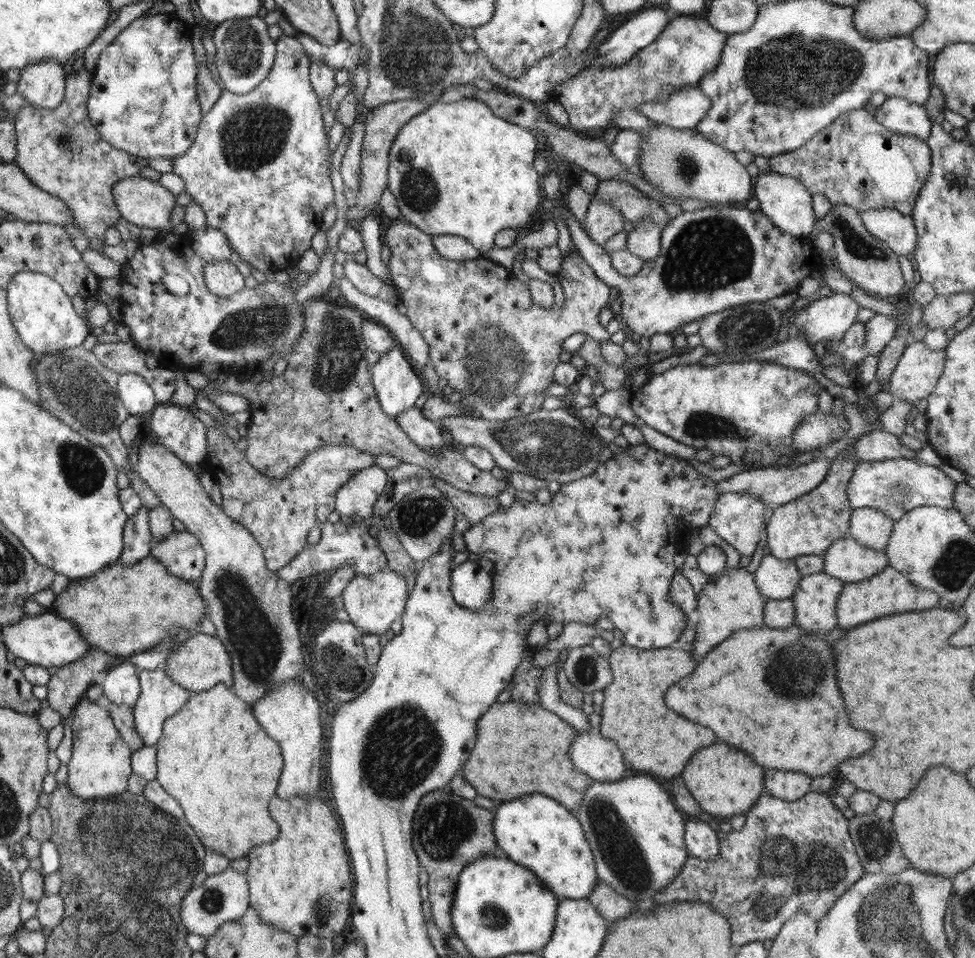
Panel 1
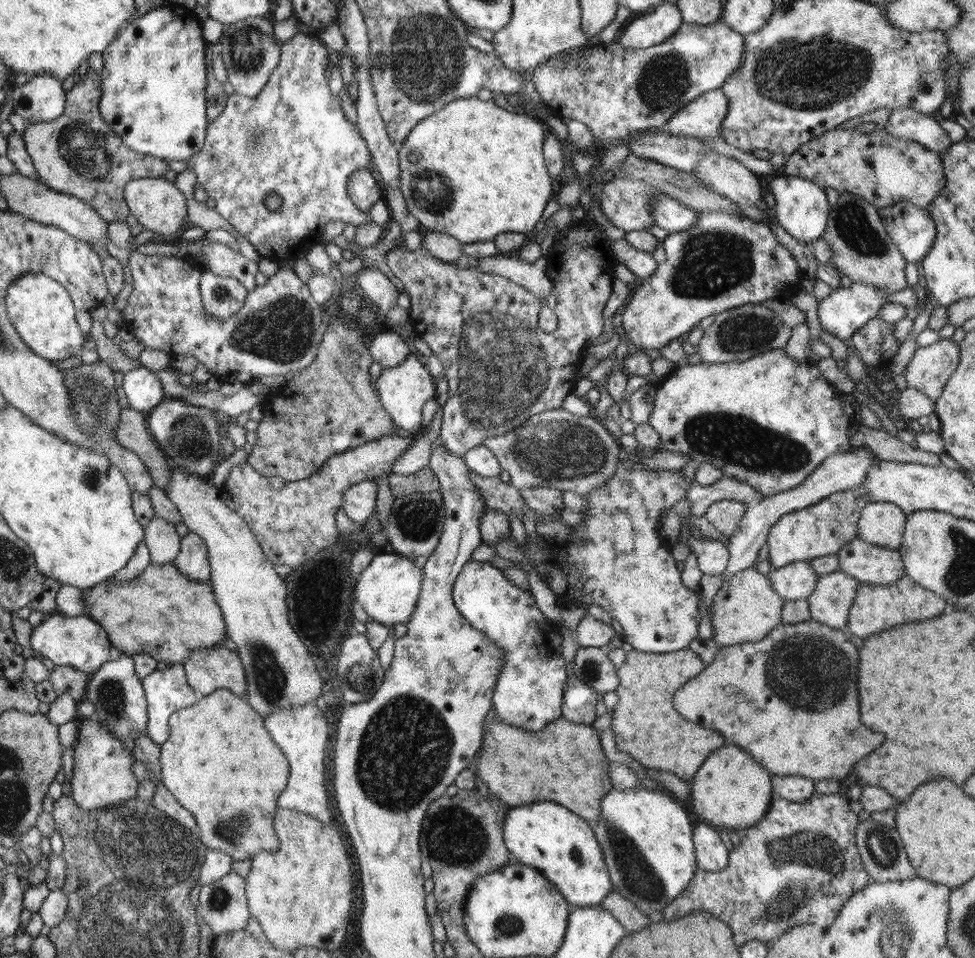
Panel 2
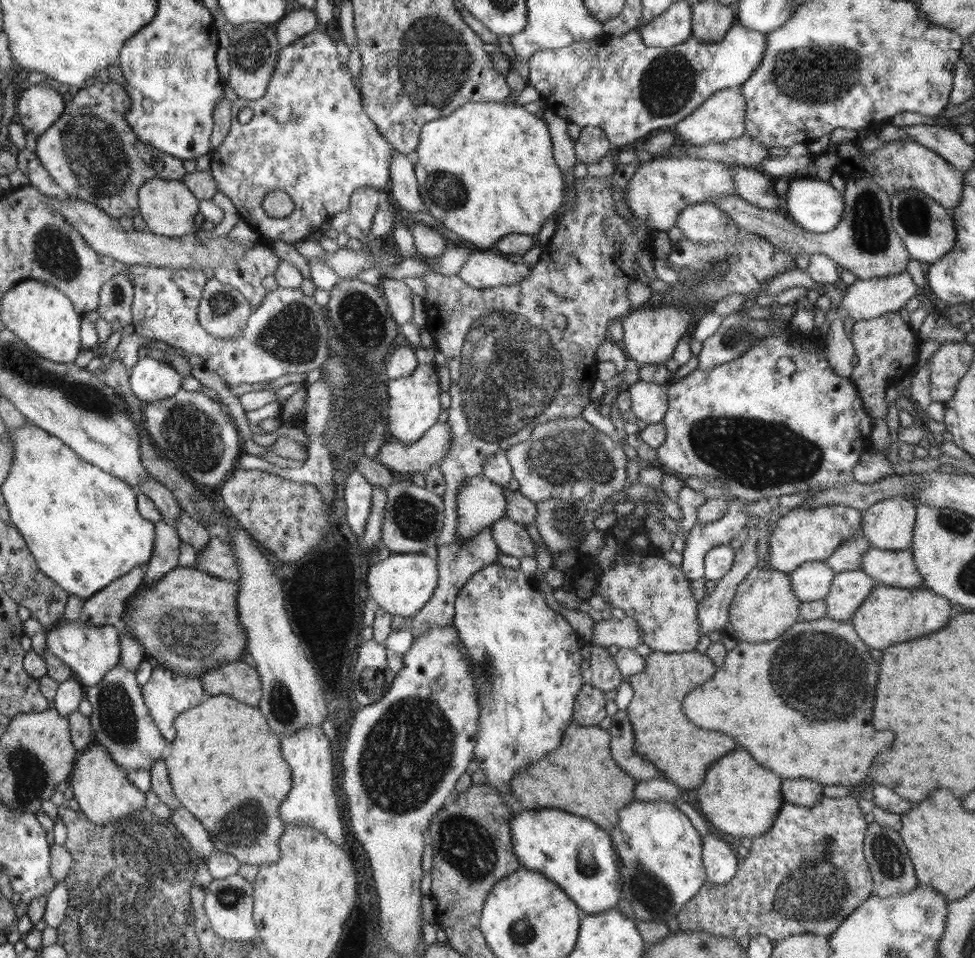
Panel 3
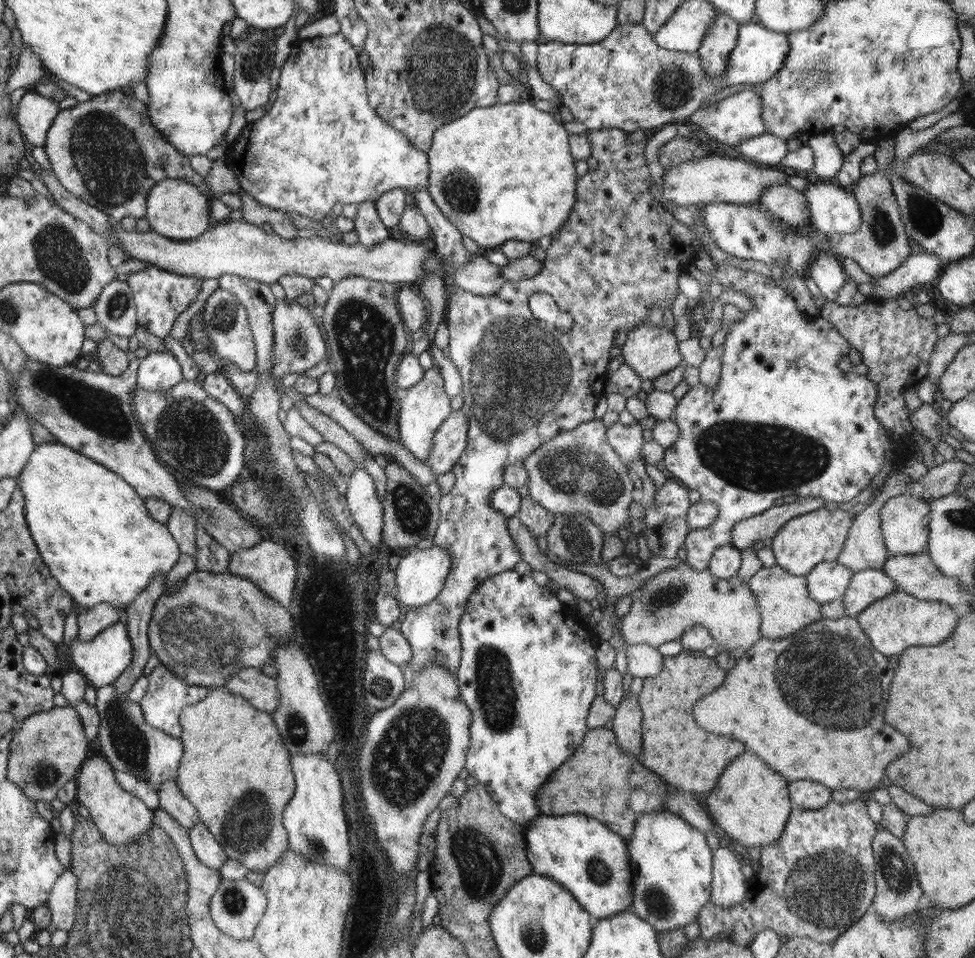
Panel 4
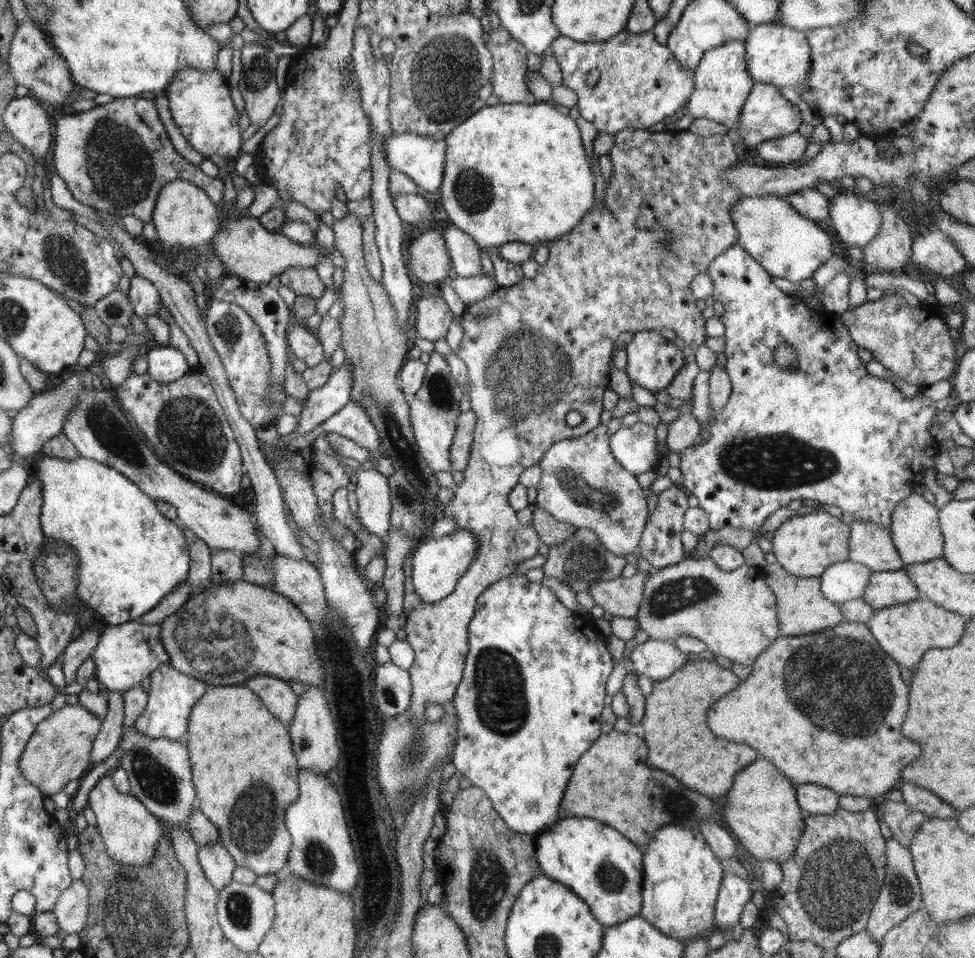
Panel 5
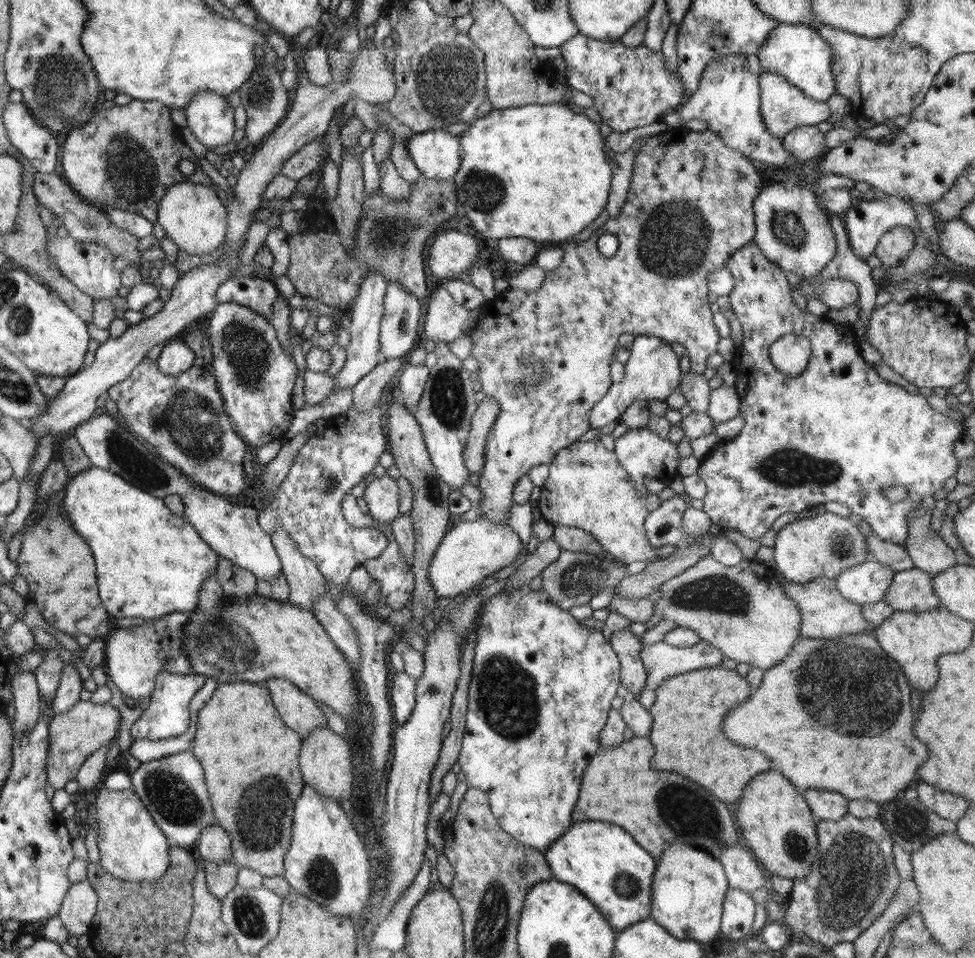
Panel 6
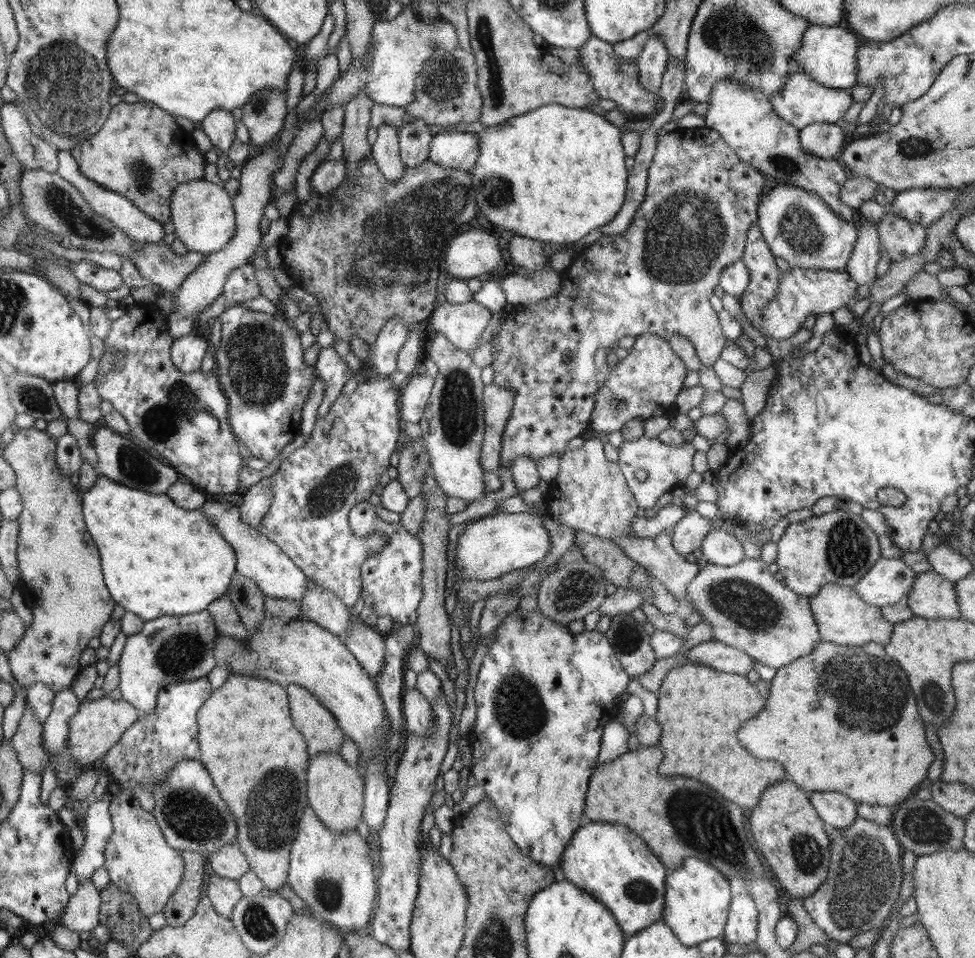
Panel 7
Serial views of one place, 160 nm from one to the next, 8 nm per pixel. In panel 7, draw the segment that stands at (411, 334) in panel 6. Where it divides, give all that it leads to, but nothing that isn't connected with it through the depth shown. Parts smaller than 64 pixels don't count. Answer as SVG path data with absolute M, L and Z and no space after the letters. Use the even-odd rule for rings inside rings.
M388 320L384 324L371 350L371 366L375 366L378 374L372 375L368 381L361 380L352 394L340 394L328 414L317 417L306 444L288 455L286 462L281 462L276 474L271 476L271 506L255 528L276 543L310 582L333 592L350 610L363 592L362 563L382 551L388 543L388 536L380 530L358 538L350 528L347 514L357 502L366 500L378 488L380 475L391 466L389 458L401 447L403 422L399 416L400 387L392 385L387 375L396 372L397 356L410 330L411 327L400 324L398 320Z

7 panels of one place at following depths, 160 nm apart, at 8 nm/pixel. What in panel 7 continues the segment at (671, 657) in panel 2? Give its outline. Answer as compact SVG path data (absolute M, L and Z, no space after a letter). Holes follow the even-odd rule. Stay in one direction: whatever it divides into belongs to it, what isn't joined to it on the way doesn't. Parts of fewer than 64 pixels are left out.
M688 661L666 674L657 700L655 721L662 726L660 750L664 754L658 770L660 774L700 780L726 800L746 808L754 808L758 804L760 794L768 784L786 780L782 766L758 762L736 740L736 728L740 728L744 720L755 717L766 706L766 700L748 678Z

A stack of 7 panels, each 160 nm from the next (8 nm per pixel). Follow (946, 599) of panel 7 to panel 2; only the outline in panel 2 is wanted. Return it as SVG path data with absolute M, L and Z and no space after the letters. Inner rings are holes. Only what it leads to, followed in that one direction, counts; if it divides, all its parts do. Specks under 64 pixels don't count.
M838 570L820 575L812 594L806 598L811 618L832 628L846 627L859 584L859 580Z

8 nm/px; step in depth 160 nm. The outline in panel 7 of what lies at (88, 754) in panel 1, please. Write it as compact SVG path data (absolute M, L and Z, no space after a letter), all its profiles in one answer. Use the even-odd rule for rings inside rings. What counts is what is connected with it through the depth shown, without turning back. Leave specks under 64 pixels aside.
M132 790L113 791L109 814L113 833L104 849L103 867L108 870L111 883L131 894L144 916L161 912L182 880L184 863L181 851L166 842L155 817L142 808Z

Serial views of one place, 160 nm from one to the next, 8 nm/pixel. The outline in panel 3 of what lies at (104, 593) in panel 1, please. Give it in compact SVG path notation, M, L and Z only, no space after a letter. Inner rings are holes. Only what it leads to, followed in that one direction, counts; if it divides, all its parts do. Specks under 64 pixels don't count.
M176 567L151 583L141 583L136 594L128 599L123 621L125 630L133 634L148 656L156 658L160 666L186 678L201 679L208 669L220 668L228 661L240 661L247 649L244 629L237 620L237 581L216 578L194 567Z

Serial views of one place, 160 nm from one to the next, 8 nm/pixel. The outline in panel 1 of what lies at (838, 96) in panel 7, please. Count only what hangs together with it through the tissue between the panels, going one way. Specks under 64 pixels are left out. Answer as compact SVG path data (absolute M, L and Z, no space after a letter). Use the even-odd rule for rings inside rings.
M696 86L678 89L663 103L637 104L636 110L656 123L672 125L677 129L698 129L699 122L710 107L711 100Z

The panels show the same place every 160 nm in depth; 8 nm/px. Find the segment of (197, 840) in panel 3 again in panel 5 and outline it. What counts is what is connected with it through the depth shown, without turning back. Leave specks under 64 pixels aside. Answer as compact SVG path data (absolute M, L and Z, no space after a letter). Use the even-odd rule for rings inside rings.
M220 842L206 843L201 846L198 849L197 857L206 878L218 892L232 882L233 870L237 864Z

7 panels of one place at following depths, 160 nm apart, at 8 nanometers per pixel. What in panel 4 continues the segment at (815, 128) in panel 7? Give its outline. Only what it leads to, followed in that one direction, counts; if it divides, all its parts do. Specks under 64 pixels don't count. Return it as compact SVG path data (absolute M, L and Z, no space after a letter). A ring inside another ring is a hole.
M764 133L736 145L739 158L762 164L778 164L788 154L788 143L783 138L778 138L770 133Z

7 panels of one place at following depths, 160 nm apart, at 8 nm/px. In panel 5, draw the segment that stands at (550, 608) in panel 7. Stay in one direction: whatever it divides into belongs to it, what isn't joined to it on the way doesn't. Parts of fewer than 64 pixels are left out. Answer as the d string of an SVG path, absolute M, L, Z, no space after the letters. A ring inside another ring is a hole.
M577 527L575 533L564 544L550 546L542 570L545 576L556 578L572 591L589 592L591 584L614 580L620 577L626 566L624 557L616 556L602 546L600 539L590 530Z

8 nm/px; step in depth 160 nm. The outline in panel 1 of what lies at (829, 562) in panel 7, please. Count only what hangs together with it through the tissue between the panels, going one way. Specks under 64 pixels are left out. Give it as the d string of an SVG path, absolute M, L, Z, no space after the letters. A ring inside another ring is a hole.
M854 444L847 445L828 463L823 481L816 488L770 512L766 520L766 544L772 556L793 560L799 556L822 555L834 540L848 535L849 520L855 510L847 495L847 486L856 465L854 447Z

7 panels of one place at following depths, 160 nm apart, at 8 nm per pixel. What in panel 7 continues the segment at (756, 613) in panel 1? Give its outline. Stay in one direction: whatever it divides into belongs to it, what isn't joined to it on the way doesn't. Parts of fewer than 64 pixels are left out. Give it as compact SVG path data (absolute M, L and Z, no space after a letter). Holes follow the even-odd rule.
M828 583L809 597L810 608L818 625L821 640L844 646L860 646L866 643L889 643L894 624L888 622L879 607L864 602L854 588Z

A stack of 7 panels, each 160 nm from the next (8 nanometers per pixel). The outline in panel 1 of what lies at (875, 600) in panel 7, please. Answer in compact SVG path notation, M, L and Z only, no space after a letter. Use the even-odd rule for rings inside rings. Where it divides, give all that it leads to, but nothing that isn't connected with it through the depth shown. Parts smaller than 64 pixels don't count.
M771 554L762 557L753 575L759 591L772 600L790 599L802 578L792 559L780 560Z

